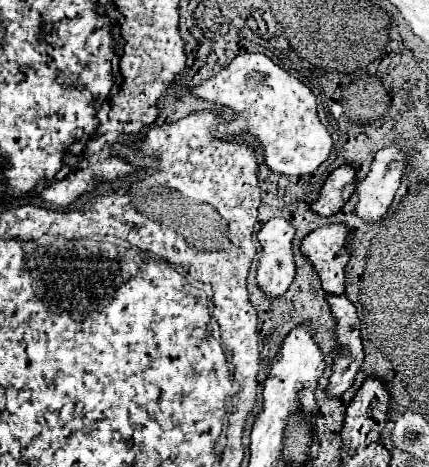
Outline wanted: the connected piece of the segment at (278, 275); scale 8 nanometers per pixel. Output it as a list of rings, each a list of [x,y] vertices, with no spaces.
[[[271,218],[257,234],[263,254],[257,268],[257,282],[269,296],[281,296],[295,278],[293,238],[295,226],[287,218]]]

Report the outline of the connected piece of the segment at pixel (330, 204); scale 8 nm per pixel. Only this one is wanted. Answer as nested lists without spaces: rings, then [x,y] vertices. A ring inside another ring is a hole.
[[[343,164],[339,168],[335,168],[329,174],[329,178],[325,180],[325,186],[323,186],[319,198],[311,204],[311,208],[321,216],[331,216],[349,200],[349,196],[355,192],[357,184],[359,184],[357,170],[351,164]]]

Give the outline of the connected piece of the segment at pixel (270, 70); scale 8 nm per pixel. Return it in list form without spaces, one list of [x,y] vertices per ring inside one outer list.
[[[239,54],[233,58],[229,66],[225,66],[217,76],[205,80],[195,88],[195,96],[201,96],[205,100],[211,100],[215,104],[229,106],[235,110],[235,120],[221,122],[217,126],[219,136],[229,136],[229,134],[241,134],[249,132],[253,134],[259,144],[265,150],[265,164],[281,174],[287,176],[303,176],[303,174],[313,174],[321,162],[325,162],[333,150],[333,138],[327,132],[327,128],[321,124],[317,118],[317,102],[313,92],[295,76],[279,68],[273,60],[269,60],[265,54]]]

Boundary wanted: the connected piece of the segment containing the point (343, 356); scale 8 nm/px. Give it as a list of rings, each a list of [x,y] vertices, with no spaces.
[[[329,294],[327,302],[333,310],[333,316],[337,318],[337,352],[327,394],[341,396],[353,384],[365,356],[361,340],[361,320],[357,318],[353,302],[345,294]]]

